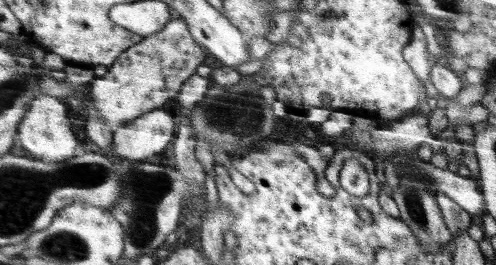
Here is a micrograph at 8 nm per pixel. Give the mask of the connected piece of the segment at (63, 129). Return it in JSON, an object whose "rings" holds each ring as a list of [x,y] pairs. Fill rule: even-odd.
{"rings":[[[46,94],[32,99],[26,117],[20,123],[17,141],[20,141],[22,147],[30,151],[34,157],[52,159],[52,161],[66,161],[66,159],[74,158],[74,151],[78,145],[74,133],[70,131],[66,105],[62,105],[58,99]]]}

